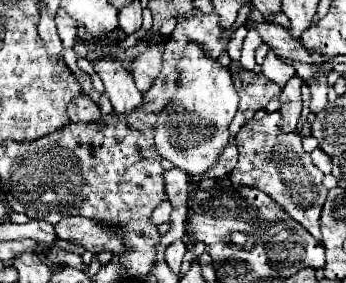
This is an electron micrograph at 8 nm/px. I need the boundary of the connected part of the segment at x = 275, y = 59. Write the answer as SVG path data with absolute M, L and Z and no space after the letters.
M269 50L267 58L261 66L261 72L263 72L265 78L273 80L279 86L285 86L289 82L289 78L295 76L295 68L291 64L285 64L273 50Z

